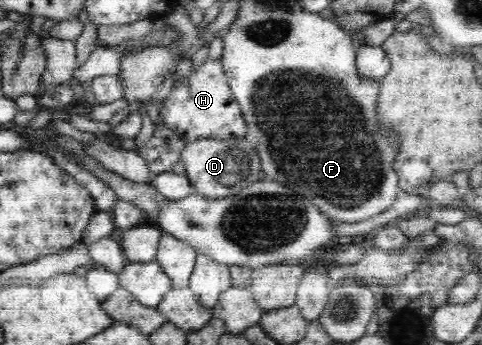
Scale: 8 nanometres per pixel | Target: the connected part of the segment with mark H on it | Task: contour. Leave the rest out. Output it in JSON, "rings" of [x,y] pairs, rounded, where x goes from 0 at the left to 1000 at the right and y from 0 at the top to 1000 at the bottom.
{"rings":[[[425,174],[413,197],[400,203],[388,226],[363,238],[355,272],[334,307],[332,342],[344,371],[378,403],[384,417],[413,400],[471,406],[512,397],[512,357],[500,310],[483,278],[475,226],[467,220],[461,174]]]}

